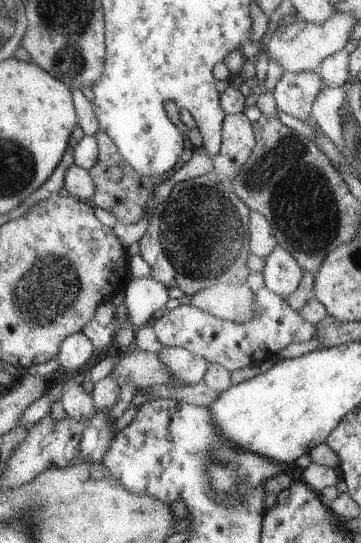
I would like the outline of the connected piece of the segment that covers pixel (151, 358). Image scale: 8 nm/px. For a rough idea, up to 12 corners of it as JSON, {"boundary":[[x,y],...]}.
{"boundary":[[123,352],[110,375],[138,390],[171,382],[157,353]]}

